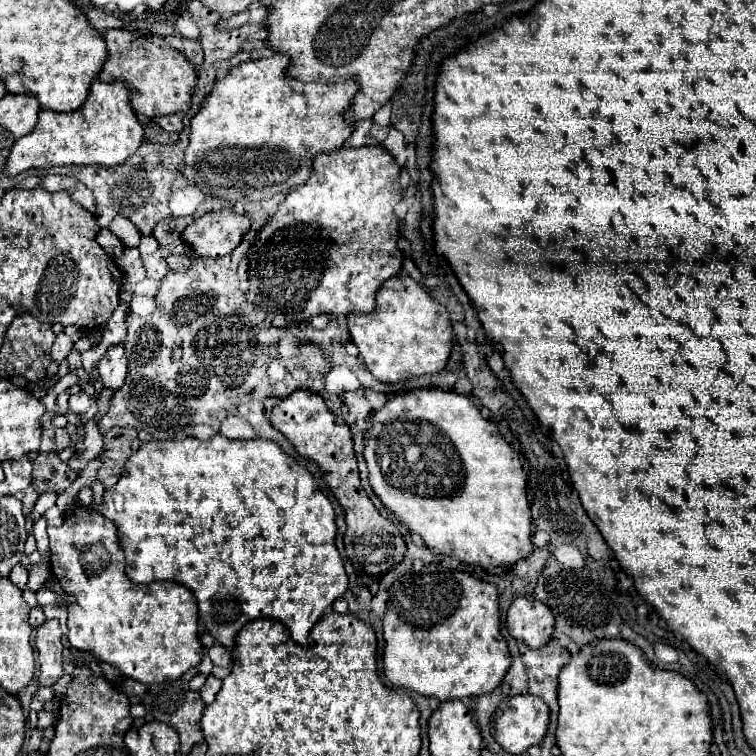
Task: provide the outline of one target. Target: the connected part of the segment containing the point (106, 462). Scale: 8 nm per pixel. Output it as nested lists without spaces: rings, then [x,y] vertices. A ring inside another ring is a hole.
[[[114,427],[112,431],[106,431],[104,451],[100,453],[102,467],[98,471],[96,481],[100,481],[106,489],[112,489],[124,471],[124,463],[138,451],[138,447],[140,447],[140,439],[136,429]]]

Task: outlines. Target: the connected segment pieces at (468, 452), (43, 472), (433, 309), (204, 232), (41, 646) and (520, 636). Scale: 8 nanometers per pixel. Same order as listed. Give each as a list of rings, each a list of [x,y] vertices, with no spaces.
[[[442,389],[396,393],[380,411],[372,413],[372,427],[364,437],[364,459],[368,463],[374,493],[412,533],[424,539],[430,551],[480,567],[512,567],[530,557],[534,551],[534,533],[524,463],[520,453],[500,435],[498,427],[486,421],[480,407],[466,395]]]
[[[40,453],[38,459],[34,461],[32,475],[34,475],[32,485],[38,489],[38,493],[46,489],[62,493],[78,477],[78,473],[72,471],[66,463],[62,463],[56,453]]]
[[[410,275],[388,279],[376,295],[374,313],[348,315],[348,329],[368,371],[384,383],[440,373],[450,359],[456,339],[446,307],[434,301]]]
[[[224,207],[198,217],[184,229],[182,239],[188,243],[194,257],[216,259],[232,253],[250,227],[252,219],[248,213],[238,213],[232,207]]]
[[[44,621],[36,627],[36,649],[38,649],[38,663],[40,663],[40,677],[38,685],[54,685],[62,675],[62,629],[58,621]]]
[[[518,597],[508,609],[506,623],[510,635],[532,649],[538,649],[552,639],[554,615],[550,607],[538,599]]]

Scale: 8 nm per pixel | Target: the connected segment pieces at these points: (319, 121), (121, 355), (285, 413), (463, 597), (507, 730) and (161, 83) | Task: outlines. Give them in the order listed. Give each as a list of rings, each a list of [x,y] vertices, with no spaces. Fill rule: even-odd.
[[[274,53],[272,57],[266,57],[266,59],[254,59],[254,61],[246,61],[246,63],[240,63],[236,65],[234,69],[230,69],[230,73],[222,79],[216,81],[212,93],[208,95],[208,99],[204,101],[202,109],[194,115],[192,123],[190,123],[190,145],[186,149],[186,161],[184,161],[184,169],[182,169],[182,175],[188,179],[188,181],[194,181],[200,189],[204,189],[210,197],[218,197],[218,199],[224,199],[224,201],[238,201],[238,199],[246,199],[246,201],[266,201],[278,193],[290,193],[294,191],[298,185],[302,185],[310,173],[312,173],[312,163],[314,163],[314,157],[320,155],[320,153],[328,153],[328,151],[334,151],[338,149],[352,133],[354,133],[354,127],[348,125],[348,121],[344,119],[344,111],[350,109],[352,105],[352,99],[356,95],[356,79],[342,79],[342,81],[334,81],[334,83],[304,83],[304,81],[298,81],[294,77],[288,77],[288,67],[290,67],[290,57],[288,55],[282,55],[282,53]]]
[[[114,345],[106,351],[106,355],[98,361],[98,375],[104,381],[106,387],[112,387],[112,391],[116,391],[118,387],[124,385],[124,375],[126,375],[126,353],[124,353],[124,345]]]
[[[298,389],[290,397],[282,399],[272,409],[270,423],[284,437],[290,439],[290,443],[296,447],[300,455],[304,455],[308,461],[316,463],[318,467],[326,467],[324,479],[346,513],[344,545],[346,545],[348,559],[354,561],[354,569],[364,571],[368,575],[384,575],[392,571],[404,559],[406,543],[398,527],[378,513],[378,509],[374,507],[374,503],[370,501],[370,497],[360,485],[350,427],[346,423],[336,423],[324,399],[318,393],[308,389]]]
[[[436,567],[432,571],[406,573],[398,577],[388,593],[390,601],[384,615],[384,673],[392,685],[440,701],[450,701],[492,693],[502,683],[512,665],[512,657],[506,637],[500,633],[498,591],[492,583],[462,571]]]
[[[516,695],[494,723],[494,739],[502,749],[520,755],[528,747],[542,743],[550,723],[550,709],[536,695]]]
[[[152,35],[152,39],[150,37],[136,39],[128,55],[122,53],[122,57],[118,59],[108,59],[106,71],[102,71],[98,79],[124,83],[130,89],[130,101],[134,111],[146,117],[158,117],[170,113],[186,113],[190,109],[198,73],[184,53],[170,47],[164,41],[164,37]]]

